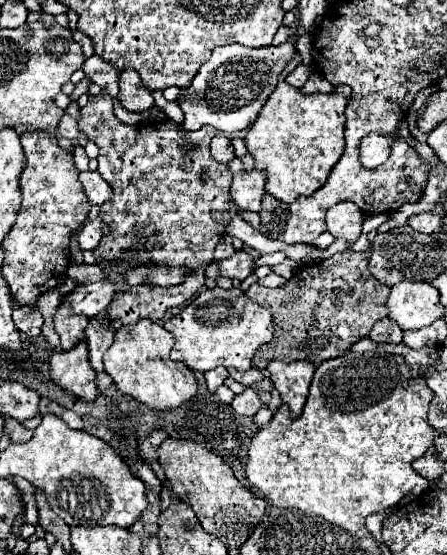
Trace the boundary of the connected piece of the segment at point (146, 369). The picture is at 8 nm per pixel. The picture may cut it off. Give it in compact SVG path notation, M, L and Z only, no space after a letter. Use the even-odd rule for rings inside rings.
M141 318L135 324L121 326L115 332L113 344L107 348L103 356L105 372L113 378L117 390L137 398L147 406L155 410L177 408L191 396L195 396L197 380L195 374L183 362L175 362L169 358L171 348L173 336L161 324Z

